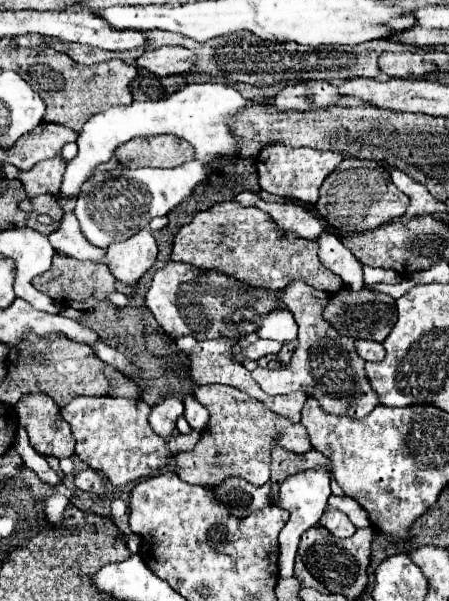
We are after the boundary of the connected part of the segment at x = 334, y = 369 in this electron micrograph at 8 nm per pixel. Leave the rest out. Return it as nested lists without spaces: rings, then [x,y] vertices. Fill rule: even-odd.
[[[292,281],[288,287],[280,289],[276,293],[278,301],[282,301],[294,315],[298,323],[298,347],[294,349],[292,361],[286,367],[280,369],[266,369],[266,367],[256,367],[252,371],[254,381],[262,387],[264,393],[268,395],[288,395],[294,391],[304,391],[306,395],[314,395],[320,403],[320,407],[338,417],[352,417],[352,419],[362,419],[366,417],[378,403],[380,397],[372,389],[368,377],[366,377],[366,361],[356,353],[354,347],[354,337],[344,337],[340,335],[324,317],[322,311],[332,299],[330,293],[318,291],[304,281]],[[332,375],[332,381],[328,379]]]

